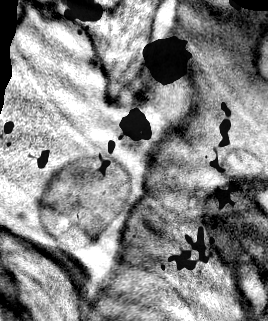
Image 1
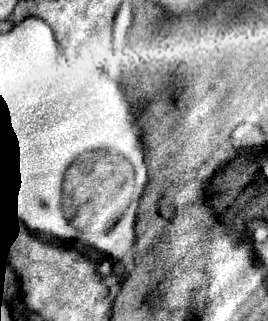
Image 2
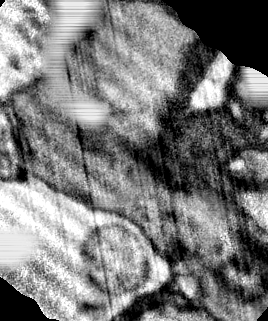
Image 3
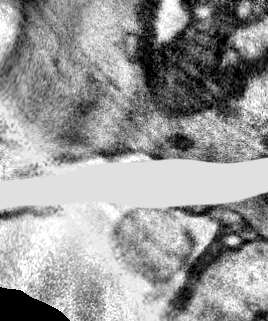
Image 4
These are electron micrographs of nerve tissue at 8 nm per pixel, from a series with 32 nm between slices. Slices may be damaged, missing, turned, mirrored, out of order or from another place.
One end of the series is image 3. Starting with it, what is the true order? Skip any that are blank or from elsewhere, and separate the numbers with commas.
3, 4, 2, 1

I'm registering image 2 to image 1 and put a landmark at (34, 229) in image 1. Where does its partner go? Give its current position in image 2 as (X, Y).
(51, 220)

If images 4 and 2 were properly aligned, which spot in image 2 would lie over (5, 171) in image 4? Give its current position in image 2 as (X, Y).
(78, 30)

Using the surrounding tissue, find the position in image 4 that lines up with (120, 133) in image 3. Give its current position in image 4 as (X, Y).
(106, 82)

